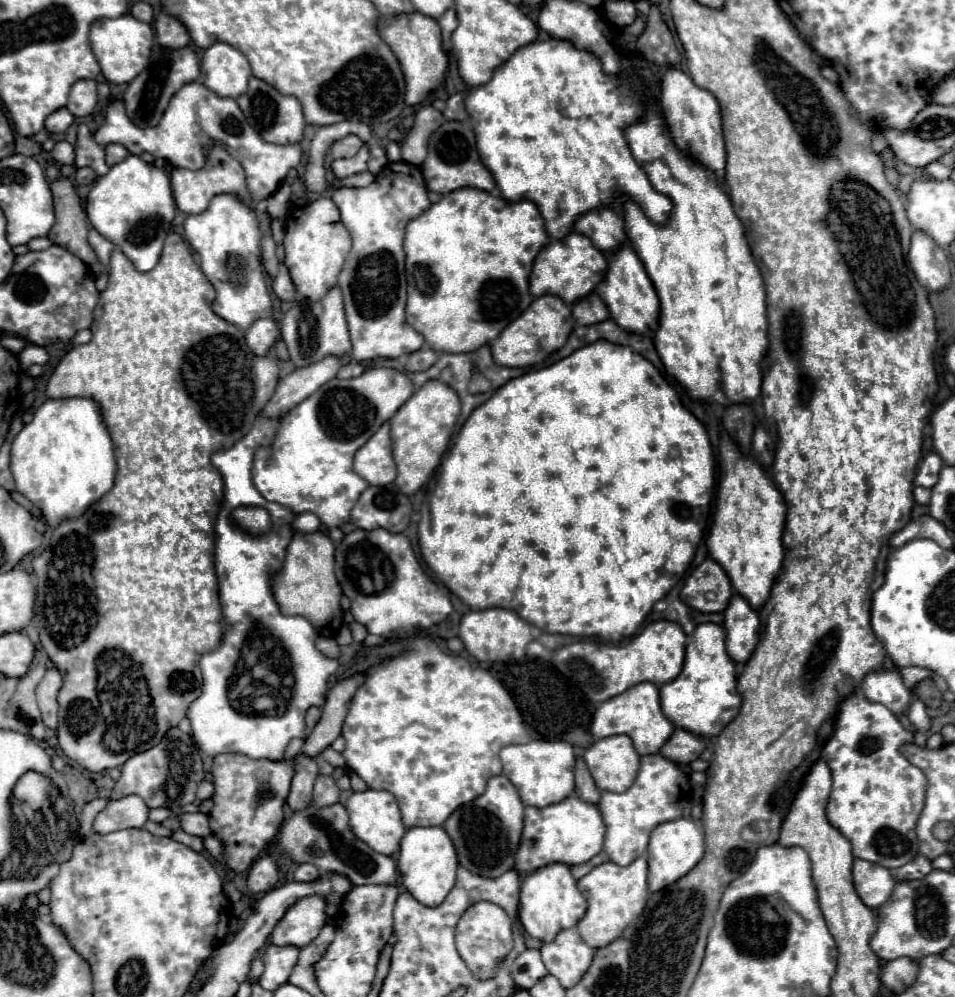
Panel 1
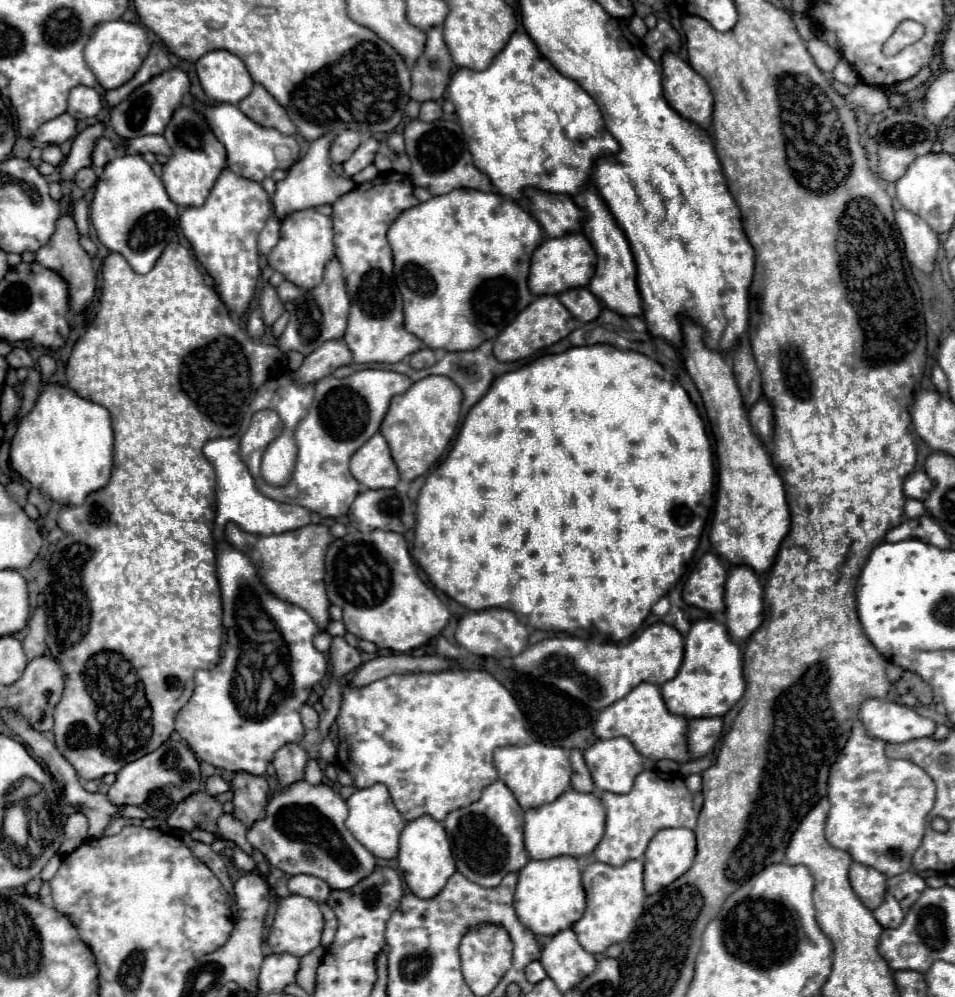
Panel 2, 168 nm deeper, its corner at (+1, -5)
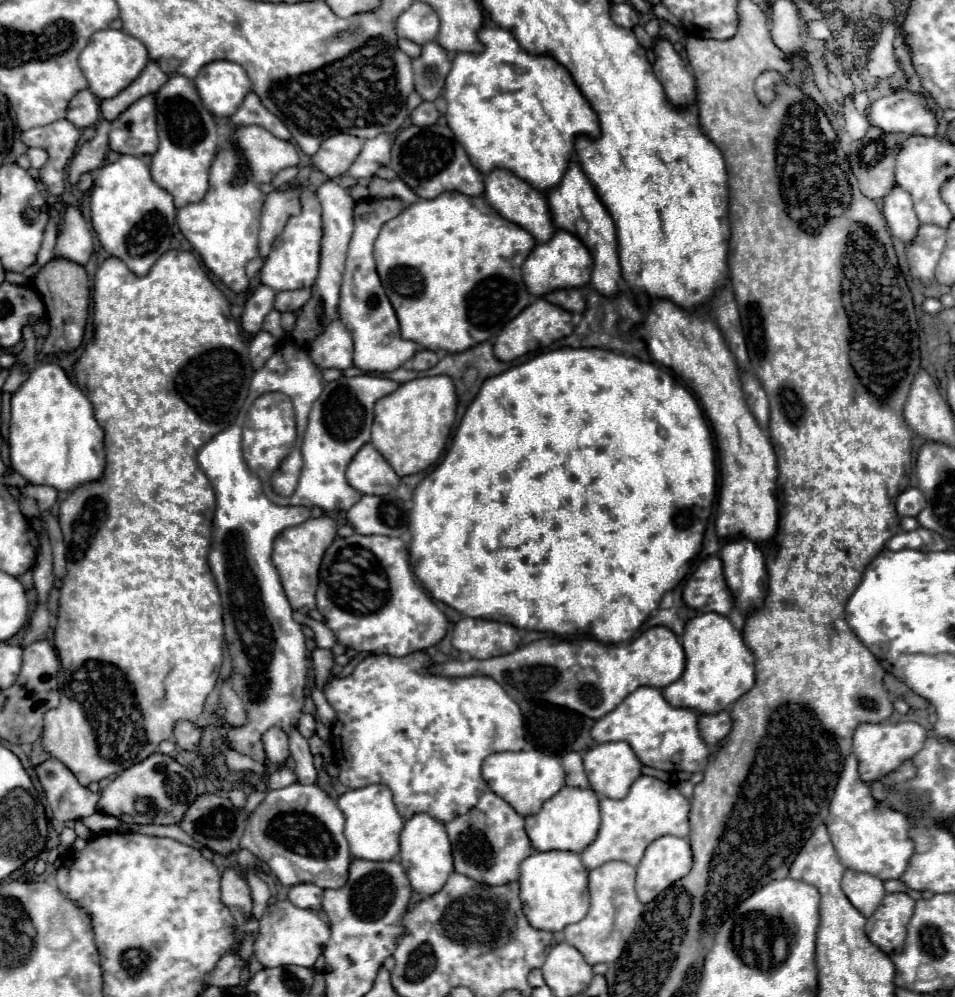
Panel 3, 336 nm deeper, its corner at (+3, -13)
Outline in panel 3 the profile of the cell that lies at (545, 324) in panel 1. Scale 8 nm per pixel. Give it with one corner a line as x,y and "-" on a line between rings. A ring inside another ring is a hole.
538,298
536,302
532,302
528,308
524,308
524,312
520,312
520,316
512,318
500,332
500,336
494,342
494,354
498,360
504,362
512,362
528,352
536,352
542,350
546,346
550,346
554,340
560,340
564,336
570,336
574,330
572,326
572,314
560,306
554,306
550,302
546,302
544,298

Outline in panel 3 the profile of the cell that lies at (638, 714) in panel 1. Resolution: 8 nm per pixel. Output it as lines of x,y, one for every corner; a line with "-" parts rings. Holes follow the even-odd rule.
640,686
620,706
600,718
592,728
596,742
628,742
644,766
668,772
704,772
710,756
708,744
698,730
698,714
692,708
670,706
660,688

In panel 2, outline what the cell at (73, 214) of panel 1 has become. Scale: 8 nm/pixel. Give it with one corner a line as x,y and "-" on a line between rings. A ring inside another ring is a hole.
62,214
58,218
56,232
50,238
50,242
36,252
36,262
40,262
46,268
56,270
68,282
68,288
70,288
70,308
72,308
74,314
82,314
86,310
86,306
92,302
92,298
94,298
96,278
94,278
94,270
92,270
92,258
80,246
80,234
76,230
72,214

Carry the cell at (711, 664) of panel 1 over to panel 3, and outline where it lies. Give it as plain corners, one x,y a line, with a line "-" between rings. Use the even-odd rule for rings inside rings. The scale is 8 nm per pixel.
706,612
690,618
682,634
686,652
684,674
666,686
664,698
678,708
694,708
696,712
720,712
730,708
754,684
754,656
742,640
742,634
732,626
726,616

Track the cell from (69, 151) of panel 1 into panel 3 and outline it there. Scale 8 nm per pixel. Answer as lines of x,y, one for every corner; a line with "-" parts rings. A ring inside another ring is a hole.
28,148
26,156
30,158
32,168
42,168
46,164
46,160
48,160
48,154
42,148

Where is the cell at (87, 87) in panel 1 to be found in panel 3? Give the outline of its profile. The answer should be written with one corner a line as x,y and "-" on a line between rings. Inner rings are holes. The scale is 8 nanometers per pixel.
80,90
68,104
66,118
76,124
76,128
94,126
100,120
100,104
90,90

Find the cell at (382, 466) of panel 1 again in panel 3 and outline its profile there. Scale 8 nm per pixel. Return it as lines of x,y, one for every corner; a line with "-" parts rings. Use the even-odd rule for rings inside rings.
364,444
360,452
352,458
346,470
346,480
358,492
378,496
398,488
400,482
392,466
380,456
380,452
376,452
372,444

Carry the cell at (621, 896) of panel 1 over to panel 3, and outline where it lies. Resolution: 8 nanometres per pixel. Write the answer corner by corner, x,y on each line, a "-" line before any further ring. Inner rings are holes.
608,862
600,868
590,870
590,910
580,922
566,926
564,936
566,942
578,948
584,960
592,966
600,962
612,964
614,960
618,960
626,946
626,940
630,938
638,918
642,916
644,906
634,892
634,876
634,866
626,862

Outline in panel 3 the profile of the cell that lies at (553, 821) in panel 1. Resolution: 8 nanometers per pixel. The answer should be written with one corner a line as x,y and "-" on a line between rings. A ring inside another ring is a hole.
564,786
552,800
546,800
538,814
526,818
528,838
538,852
546,850
572,850
582,852
594,838
600,828
600,808
598,798
592,788
568,788

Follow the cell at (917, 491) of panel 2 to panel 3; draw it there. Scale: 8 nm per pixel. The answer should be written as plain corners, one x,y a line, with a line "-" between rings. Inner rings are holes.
918,488
904,490
898,496
898,500
896,500
898,516
912,516
912,518
916,518
922,508
924,508
924,494

